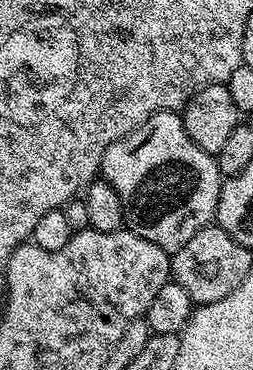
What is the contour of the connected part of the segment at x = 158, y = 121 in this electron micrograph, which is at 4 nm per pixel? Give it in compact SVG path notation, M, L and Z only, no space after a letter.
M157 111L144 125L140 125L132 133L118 139L102 158L101 178L106 179L120 193L120 201L124 205L125 226L134 231L144 241L152 241L152 245L160 245L160 249L171 253L184 249L192 237L200 229L211 226L215 222L220 201L220 189L224 177L218 168L218 160L210 155L184 129L184 121L177 111Z

